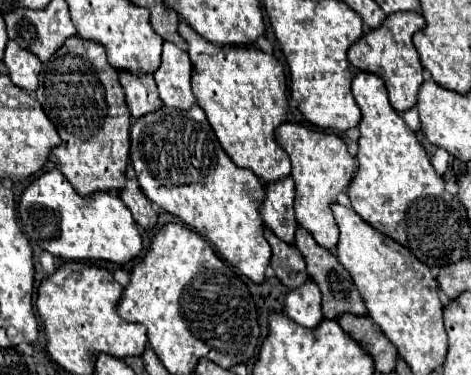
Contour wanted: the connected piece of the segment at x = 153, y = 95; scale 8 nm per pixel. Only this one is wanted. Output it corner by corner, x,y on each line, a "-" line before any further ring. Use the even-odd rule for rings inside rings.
121,71
119,79
121,79
121,85
123,85
125,95
127,95
129,111
131,111
131,115
135,119
139,119
139,117
143,117
147,113
153,113
153,111
163,107
163,101
159,99
159,91
157,91
153,75
135,77
131,73

